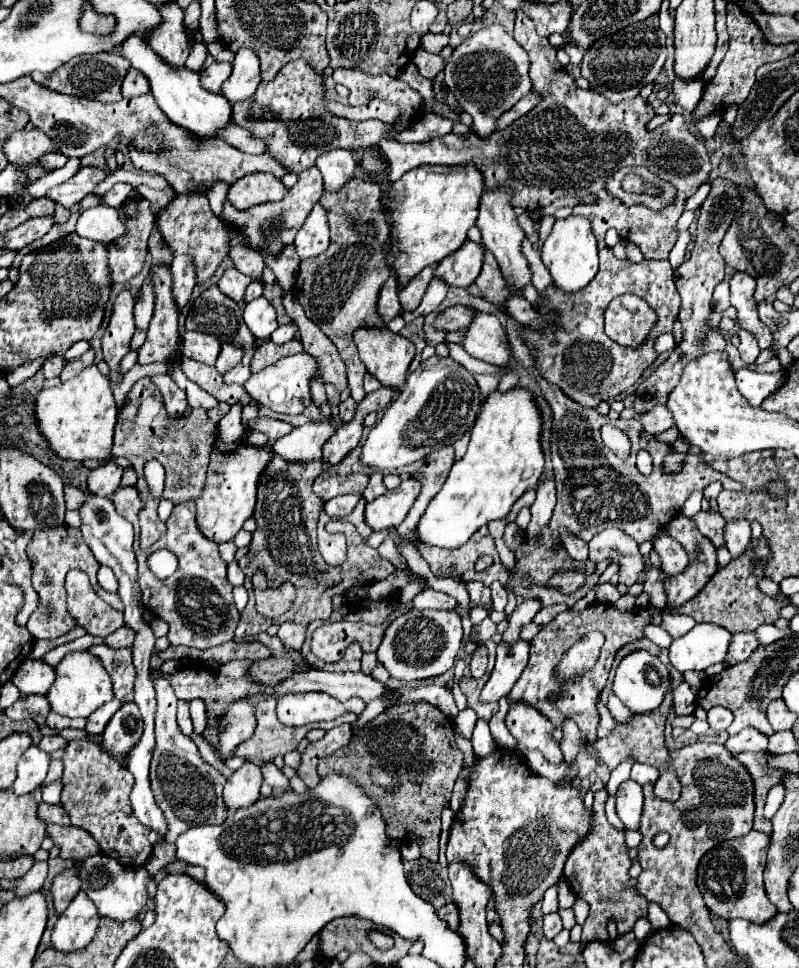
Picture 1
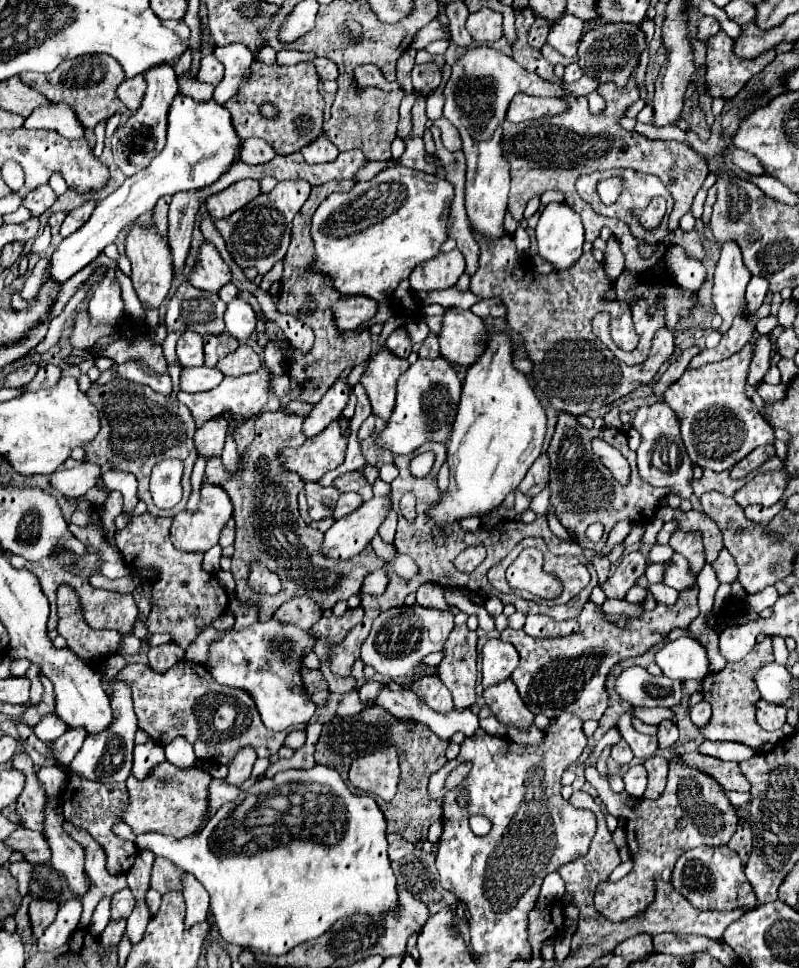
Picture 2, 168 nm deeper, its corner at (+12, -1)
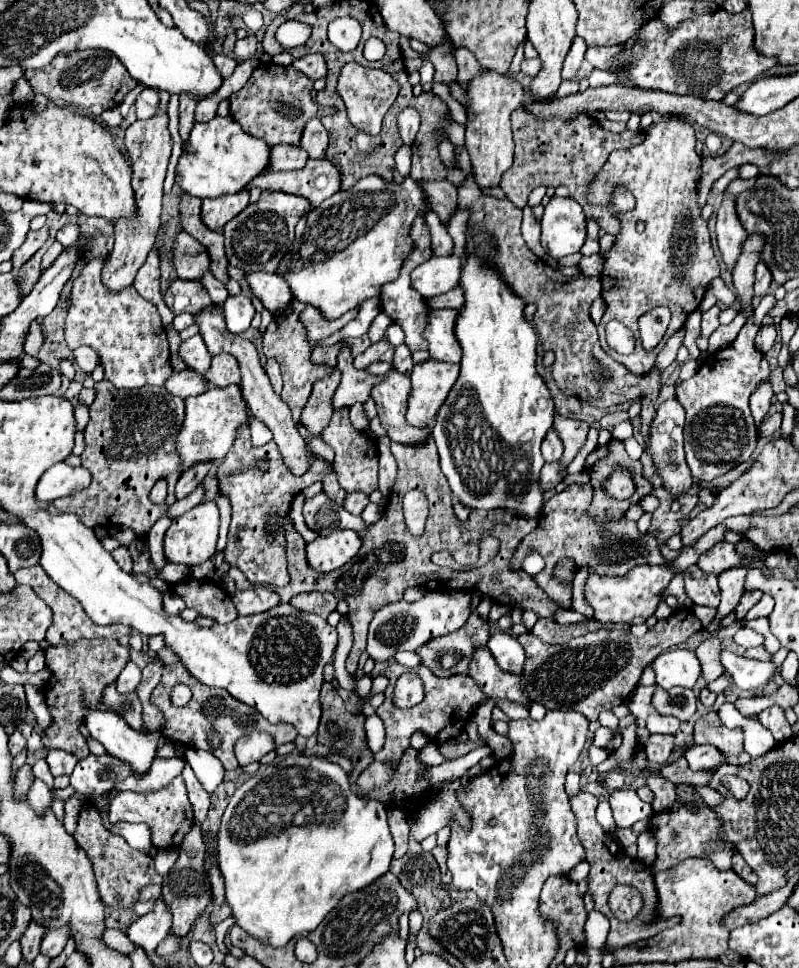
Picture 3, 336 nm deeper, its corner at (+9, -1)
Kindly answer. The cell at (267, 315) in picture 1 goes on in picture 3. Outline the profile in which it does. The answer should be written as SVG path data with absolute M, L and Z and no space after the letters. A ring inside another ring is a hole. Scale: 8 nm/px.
M229 295L223 303L223 315L227 321L227 329L231 333L243 333L249 329L255 317L255 307L251 299L245 295L235 295L235 297Z

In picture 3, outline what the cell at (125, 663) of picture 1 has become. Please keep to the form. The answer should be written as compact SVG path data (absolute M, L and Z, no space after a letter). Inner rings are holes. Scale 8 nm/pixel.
M181 663L165 665L163 675L161 675L161 683L157 685L157 689L151 695L151 703L157 705L165 713L165 717L167 717L165 733L171 741L175 741L177 745L211 751L223 763L225 769L237 769L239 767L235 753L233 753L233 745L239 737L249 735L251 731L271 733L275 737L277 745L295 741L295 737L297 737L295 729L291 725L271 725L271 723L267 723L267 719L263 719L263 715L259 715L259 711L255 711L253 707L247 707L245 703L239 703L237 699L227 695L227 691L203 687L203 683L199 683L197 679L191 679L191 675L187 675L187 669ZM177 683L185 683L193 691L193 697L185 707L175 707L169 701L169 693L173 689L173 685L177 685Z

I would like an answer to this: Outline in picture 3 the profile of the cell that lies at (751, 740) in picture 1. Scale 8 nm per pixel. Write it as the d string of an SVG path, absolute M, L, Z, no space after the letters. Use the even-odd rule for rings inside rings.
M693 745L687 749L685 759L693 771L707 771L707 769L717 767L723 761L723 755L719 755L719 751L715 751L715 747Z

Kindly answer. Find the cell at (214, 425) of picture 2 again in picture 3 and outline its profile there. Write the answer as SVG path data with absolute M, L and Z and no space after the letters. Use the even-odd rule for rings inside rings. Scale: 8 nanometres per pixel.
M199 463L197 467L191 467L191 471L181 473L181 477L179 477L177 485L175 485L175 497L183 499L191 491L195 491L195 487L203 481L203 477L209 473L211 467L213 467L213 463Z

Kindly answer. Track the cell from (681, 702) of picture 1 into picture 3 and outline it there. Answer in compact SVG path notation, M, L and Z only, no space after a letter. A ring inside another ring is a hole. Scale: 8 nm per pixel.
M651 735L645 743L645 753L647 753L647 759L651 763L657 763L657 765L665 765L671 751L673 751L673 741L675 737L673 735Z

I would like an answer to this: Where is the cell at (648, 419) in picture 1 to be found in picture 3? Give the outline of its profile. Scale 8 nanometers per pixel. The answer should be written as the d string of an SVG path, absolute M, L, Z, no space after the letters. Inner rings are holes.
M677 399L663 401L659 405L657 417L653 419L653 425L651 425L649 445L645 447L645 453L653 459L653 465L655 465L657 473L661 475L665 489L671 493L673 499L677 499L691 487L691 471L689 471L689 467L685 463L685 455L683 455L683 425L685 425L683 405Z

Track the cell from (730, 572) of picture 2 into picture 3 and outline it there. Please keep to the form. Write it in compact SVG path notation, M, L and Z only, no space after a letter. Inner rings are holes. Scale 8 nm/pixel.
M735 567L735 571L725 571L723 575L719 575L721 603L717 607L713 621L707 625L707 633L717 631L721 627L721 621L739 605L745 593L745 575L747 575L747 567Z

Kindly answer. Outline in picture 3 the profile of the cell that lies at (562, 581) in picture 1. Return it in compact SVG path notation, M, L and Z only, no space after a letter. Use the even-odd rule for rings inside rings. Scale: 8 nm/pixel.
M573 483L573 485L567 485L561 493L555 493L545 503L537 529L531 531L527 535L527 539L523 539L523 543L519 545L519 551L515 553L515 559L513 559L513 565L521 567L521 561L529 553L527 547L532 547L541 553L541 557L545 559L547 565L535 579L547 591L547 595L563 609L571 609L573 585L571 583L565 585L563 581L555 579L553 571L555 571L555 563L559 559L571 559L577 569L585 567L585 563L587 563L589 573L609 575L609 577L625 575L629 569L633 569L637 565L671 565L671 561L663 559L663 555L659 553L659 543L657 543L655 535L653 533L641 535L637 529L637 523L629 521L625 515L617 517L617 519L609 519L609 523L603 523L605 527L601 527L597 519L591 519L591 515L589 515L591 493L587 493L585 487L587 485Z

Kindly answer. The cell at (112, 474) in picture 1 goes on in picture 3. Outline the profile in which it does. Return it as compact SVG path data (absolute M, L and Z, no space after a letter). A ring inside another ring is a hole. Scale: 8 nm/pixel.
M55 463L49 467L39 483L37 483L37 499L39 501L55 501L59 497L73 495L87 487L91 475L83 467L69 467L65 463Z

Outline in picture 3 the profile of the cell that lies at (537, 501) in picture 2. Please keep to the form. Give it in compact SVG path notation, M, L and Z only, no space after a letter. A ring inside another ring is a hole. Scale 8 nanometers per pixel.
M555 411L553 429L559 433L559 437L563 439L563 445L565 445L565 453L561 457L561 469L565 469L565 467L569 467L569 463L573 461L577 451L583 447L585 437L589 433L589 423L583 423L577 419L567 419Z

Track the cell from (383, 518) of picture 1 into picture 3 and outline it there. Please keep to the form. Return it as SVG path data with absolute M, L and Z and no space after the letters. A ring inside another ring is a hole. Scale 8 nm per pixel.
M335 531L307 543L307 563L317 573L331 573L345 565L359 551L359 535L355 531Z

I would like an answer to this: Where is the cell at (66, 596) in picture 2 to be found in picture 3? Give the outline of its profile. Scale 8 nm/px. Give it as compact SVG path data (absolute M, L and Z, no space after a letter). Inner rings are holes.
M79 639L75 643L63 643L45 649L45 663L51 673L51 679L45 685L49 687L45 691L45 701L51 713L51 725L41 733L41 737L47 749L63 749L67 753L73 753L77 759L85 759L89 755L87 741L79 729L85 725L85 717L89 711L109 709L101 701L101 693L109 683L117 679L127 659L129 649L123 647L119 641L109 639Z

